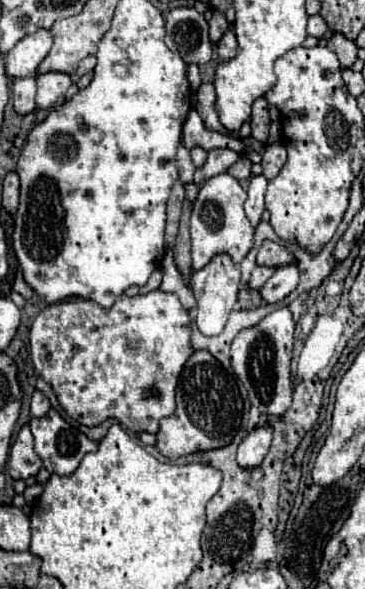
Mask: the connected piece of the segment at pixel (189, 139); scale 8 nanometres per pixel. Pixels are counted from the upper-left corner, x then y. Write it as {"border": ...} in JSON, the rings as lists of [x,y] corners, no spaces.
{"border":[[[193,109],[187,117],[187,121],[183,123],[183,141],[185,141],[185,147],[187,149],[193,149],[193,147],[203,147],[205,151],[211,151],[211,149],[217,149],[217,147],[229,147],[233,151],[241,151],[245,145],[243,141],[237,137],[227,137],[227,135],[221,135],[217,131],[209,131],[203,127],[203,121],[201,117],[197,115],[197,111]]]}

